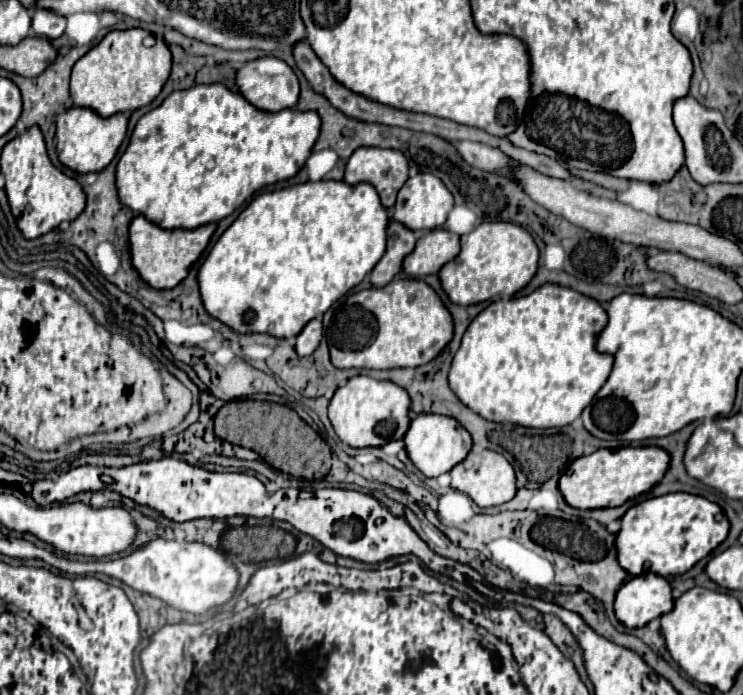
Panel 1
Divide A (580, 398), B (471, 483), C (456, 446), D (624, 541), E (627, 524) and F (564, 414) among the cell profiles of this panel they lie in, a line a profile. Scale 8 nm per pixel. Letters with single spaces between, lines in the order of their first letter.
A F
B
C
D E

